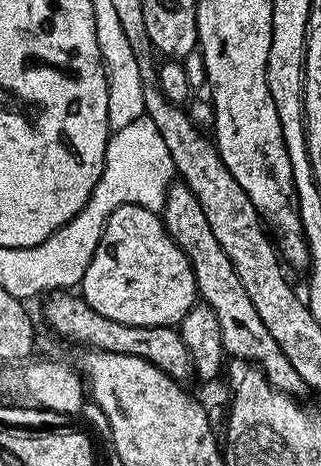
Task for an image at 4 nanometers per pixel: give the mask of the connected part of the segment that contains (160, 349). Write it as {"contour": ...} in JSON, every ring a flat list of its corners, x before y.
{"contour":[[54,292,49,295,46,302,46,322,62,338,67,338,70,342,79,342,90,350,103,350,109,354,127,354,128,356,140,356,156,368,163,370,168,377,179,380,186,380,192,374,190,352,185,346,181,333,174,326,137,326,136,324,120,324,120,320,108,320,96,308,89,306,85,300,74,292]]}

